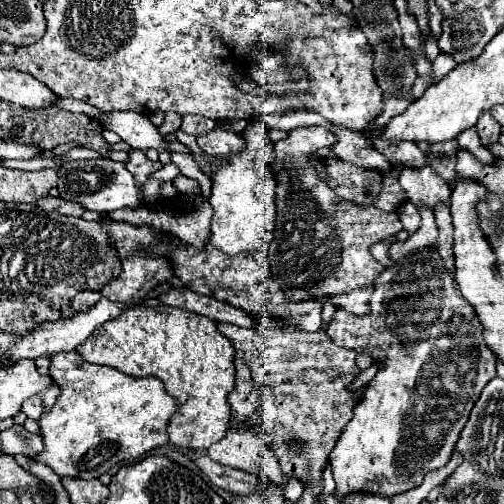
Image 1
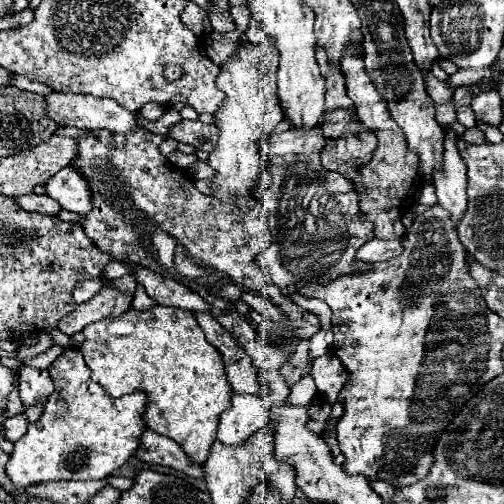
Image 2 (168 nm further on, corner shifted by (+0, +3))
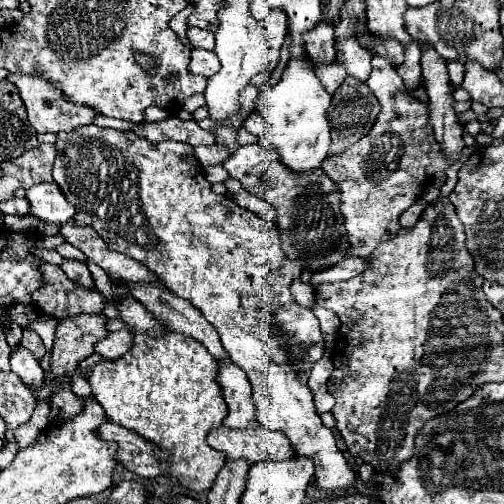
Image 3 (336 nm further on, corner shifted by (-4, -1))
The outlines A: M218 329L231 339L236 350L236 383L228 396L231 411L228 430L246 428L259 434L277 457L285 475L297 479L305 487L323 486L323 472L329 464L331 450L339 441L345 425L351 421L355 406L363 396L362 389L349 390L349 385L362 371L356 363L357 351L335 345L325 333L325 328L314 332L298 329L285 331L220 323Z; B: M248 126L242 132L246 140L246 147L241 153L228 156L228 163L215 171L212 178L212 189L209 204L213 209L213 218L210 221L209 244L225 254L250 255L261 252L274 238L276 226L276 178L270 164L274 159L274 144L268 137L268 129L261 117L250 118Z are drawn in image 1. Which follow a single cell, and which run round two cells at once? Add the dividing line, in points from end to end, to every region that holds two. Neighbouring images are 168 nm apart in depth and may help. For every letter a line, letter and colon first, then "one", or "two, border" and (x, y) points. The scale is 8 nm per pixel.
A: one
B: one

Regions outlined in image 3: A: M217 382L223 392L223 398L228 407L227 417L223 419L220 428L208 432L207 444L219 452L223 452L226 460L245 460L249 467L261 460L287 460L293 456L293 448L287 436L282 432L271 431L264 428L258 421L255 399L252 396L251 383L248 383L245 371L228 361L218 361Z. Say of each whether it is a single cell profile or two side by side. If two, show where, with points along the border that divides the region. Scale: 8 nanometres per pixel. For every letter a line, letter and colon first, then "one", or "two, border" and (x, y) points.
A: two, border (257, 421), (242, 429), (232, 429), (222, 425)

